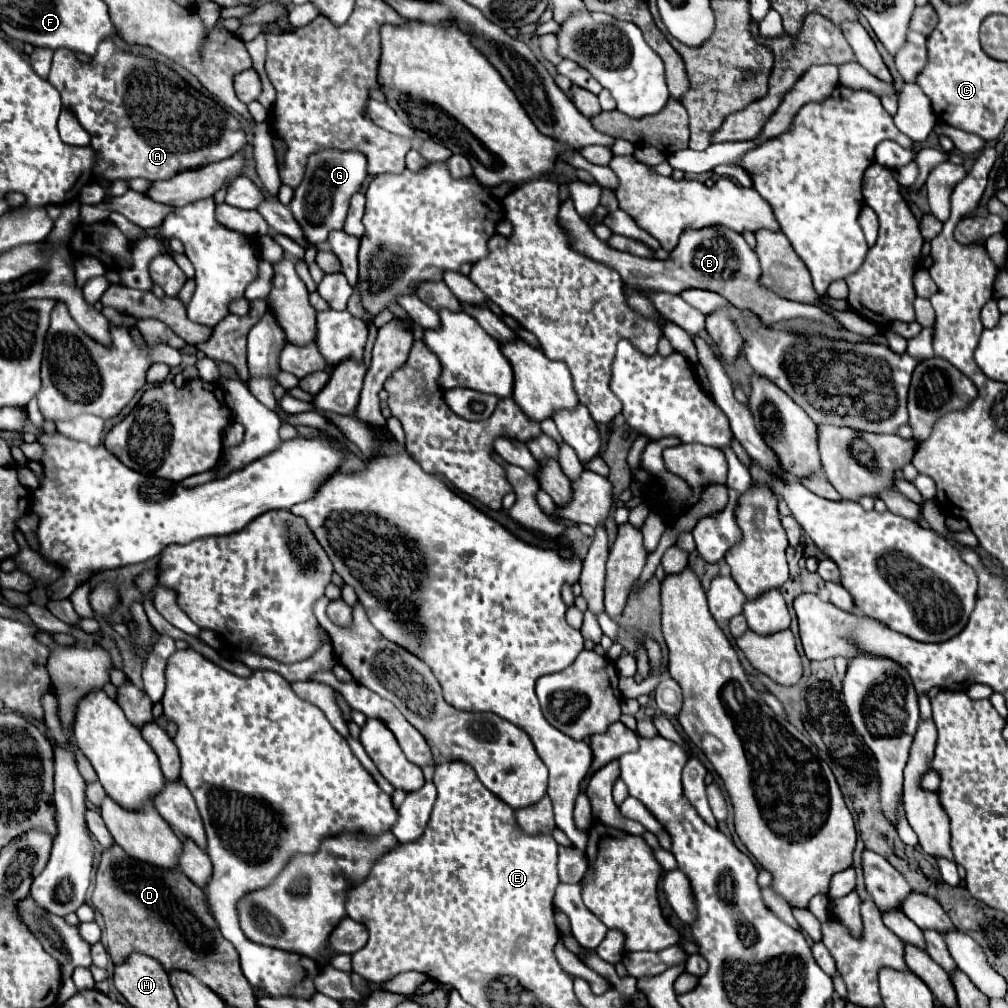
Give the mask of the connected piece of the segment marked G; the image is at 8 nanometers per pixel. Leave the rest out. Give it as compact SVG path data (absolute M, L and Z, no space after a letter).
M322 148L308 156L304 178L302 178L300 186L294 188L294 198L288 206L294 214L294 218L304 228L308 242L320 244L328 238L330 230L340 230L344 226L350 196L360 190L366 176L368 176L366 156L358 150Z

